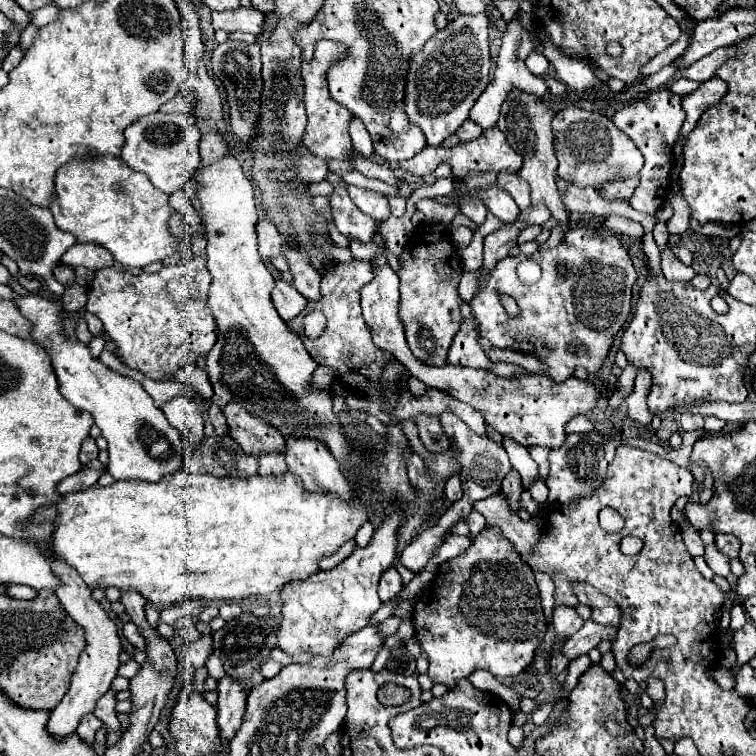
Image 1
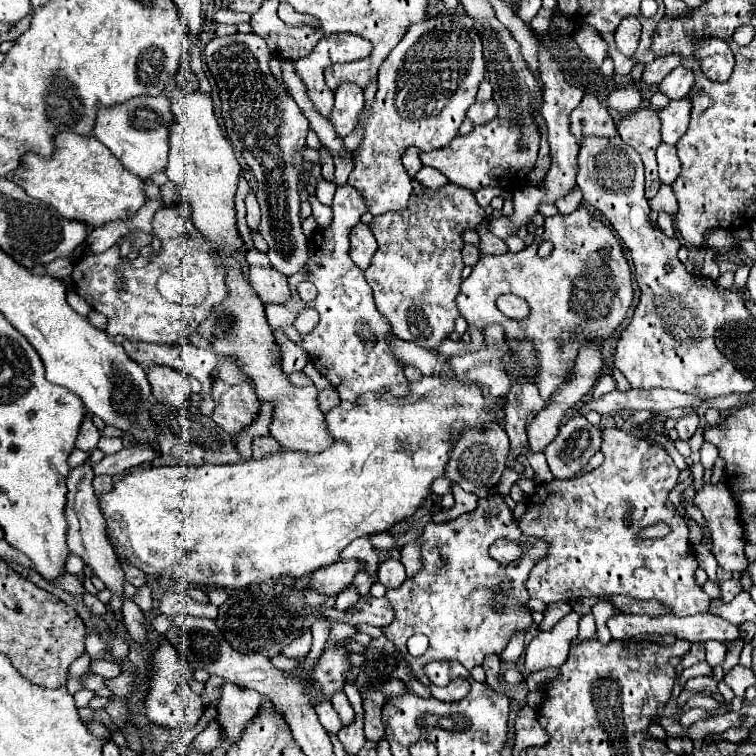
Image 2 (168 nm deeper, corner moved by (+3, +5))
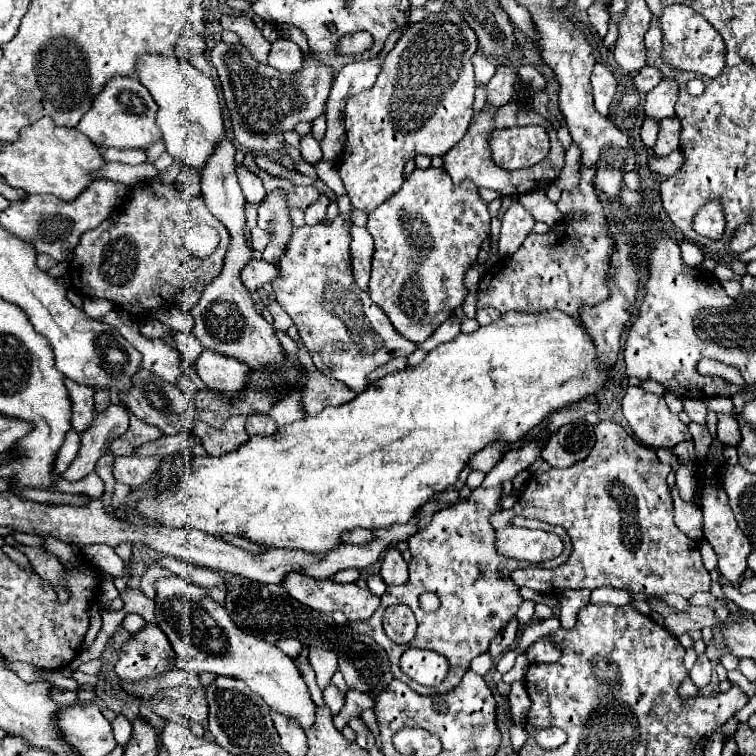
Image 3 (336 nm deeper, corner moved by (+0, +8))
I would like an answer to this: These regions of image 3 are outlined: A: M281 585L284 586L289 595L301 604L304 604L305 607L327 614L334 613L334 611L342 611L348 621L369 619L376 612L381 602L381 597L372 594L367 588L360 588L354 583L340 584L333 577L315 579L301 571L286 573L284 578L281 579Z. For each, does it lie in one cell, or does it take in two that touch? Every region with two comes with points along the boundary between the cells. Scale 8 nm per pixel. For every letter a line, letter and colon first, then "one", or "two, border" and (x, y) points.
A: one

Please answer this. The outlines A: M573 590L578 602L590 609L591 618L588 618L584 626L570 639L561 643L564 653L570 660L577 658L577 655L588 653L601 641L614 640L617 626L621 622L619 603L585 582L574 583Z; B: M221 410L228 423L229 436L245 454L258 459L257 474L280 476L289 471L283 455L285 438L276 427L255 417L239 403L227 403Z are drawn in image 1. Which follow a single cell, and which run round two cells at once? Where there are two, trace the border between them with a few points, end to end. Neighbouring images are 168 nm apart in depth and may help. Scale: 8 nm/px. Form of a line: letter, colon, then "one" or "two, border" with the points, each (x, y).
A: two, border (590, 618), (602, 625), (613, 625), (616, 627)
B: two, border (282, 454), (275, 450), (264, 451), (256, 457)

